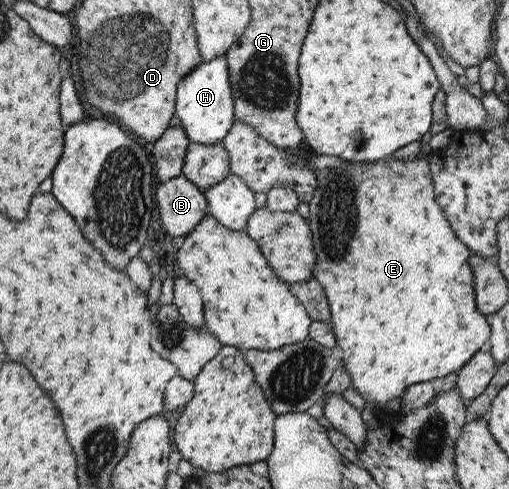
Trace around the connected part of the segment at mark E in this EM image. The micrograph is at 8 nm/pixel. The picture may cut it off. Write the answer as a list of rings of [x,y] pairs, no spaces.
[[[427,157],[423,159],[400,162],[390,158],[376,163],[354,163],[345,160],[342,166],[316,171],[316,187],[308,203],[309,216],[307,223],[311,231],[312,245],[316,255],[311,278],[316,280],[325,294],[330,307],[330,327],[336,339],[334,350],[350,377],[350,387],[360,393],[366,405],[372,409],[388,405],[391,410],[402,397],[404,389],[414,383],[429,382],[430,379],[444,377],[458,371],[478,350],[485,348],[490,329],[488,322],[475,306],[473,293],[472,269],[468,265],[471,250],[454,235],[452,227],[444,218],[444,213],[434,199],[434,188],[427,169]]]

